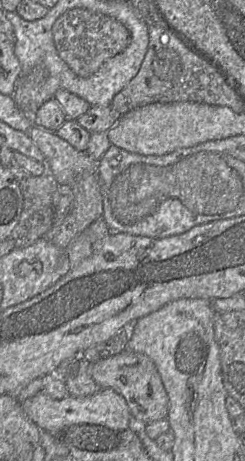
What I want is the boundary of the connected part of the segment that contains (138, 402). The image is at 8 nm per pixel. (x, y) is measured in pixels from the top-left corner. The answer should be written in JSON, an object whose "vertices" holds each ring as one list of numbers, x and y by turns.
{"vertices":[[125,349,119,354,101,359,90,366,91,376,101,388,110,388,126,400,131,415,146,425,165,419,169,398,160,374,151,358]]}

